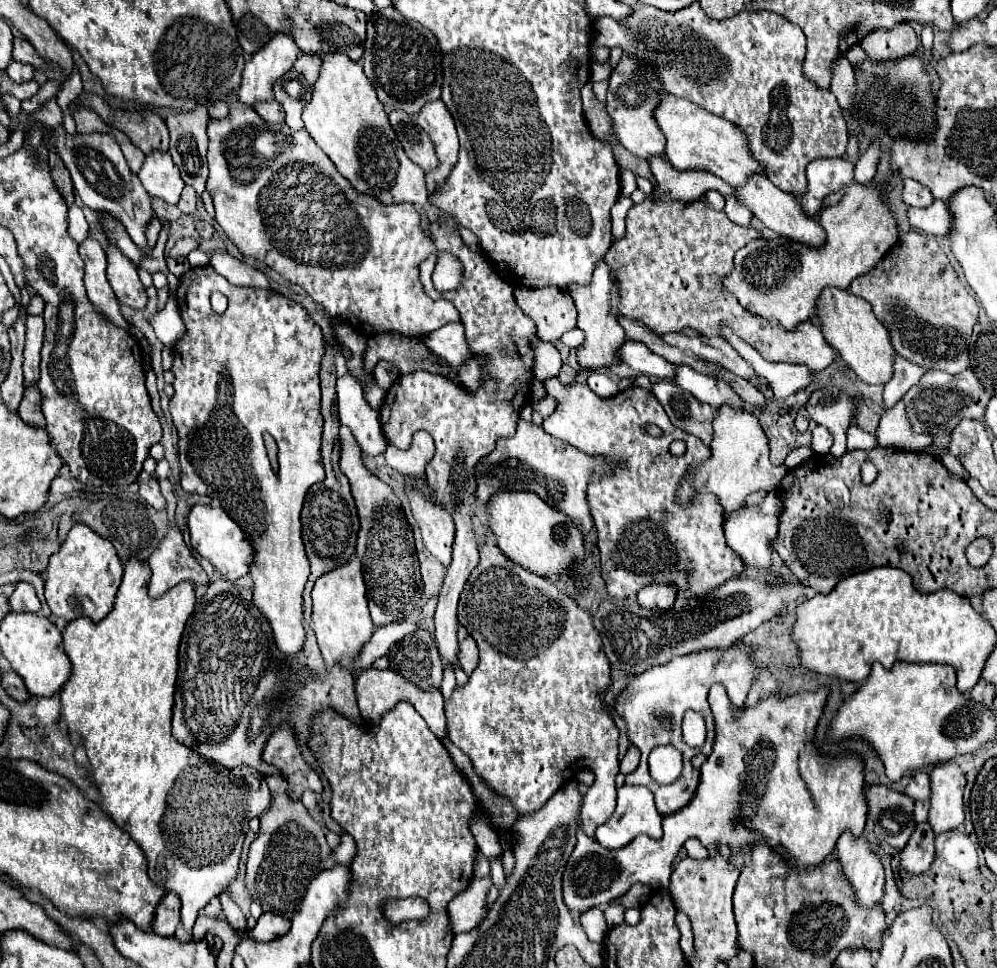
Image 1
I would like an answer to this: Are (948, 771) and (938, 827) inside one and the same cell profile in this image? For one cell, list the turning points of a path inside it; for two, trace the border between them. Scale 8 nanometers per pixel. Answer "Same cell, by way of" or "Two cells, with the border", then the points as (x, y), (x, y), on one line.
Same cell, by way of (943, 799)

